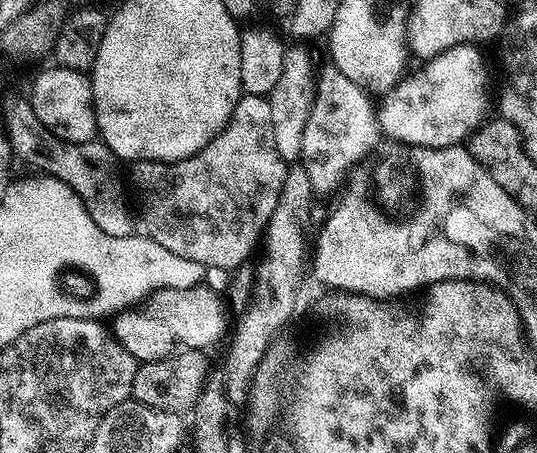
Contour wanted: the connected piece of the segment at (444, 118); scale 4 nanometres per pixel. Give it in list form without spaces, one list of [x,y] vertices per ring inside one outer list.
[[[476,44],[455,46],[438,56],[427,59],[421,70],[413,69],[387,94],[379,99],[376,124],[379,133],[393,143],[410,146],[428,146],[430,149],[459,147],[485,121],[488,110],[488,66],[484,54]]]

